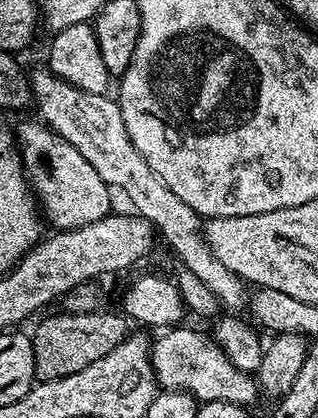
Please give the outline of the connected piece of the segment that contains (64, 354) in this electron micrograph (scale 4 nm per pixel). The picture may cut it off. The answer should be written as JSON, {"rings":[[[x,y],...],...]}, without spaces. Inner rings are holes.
{"rings":[[[101,312],[62,313],[47,319],[31,335],[36,380],[69,377],[105,357],[129,333],[128,320],[122,314],[101,315]]]}

